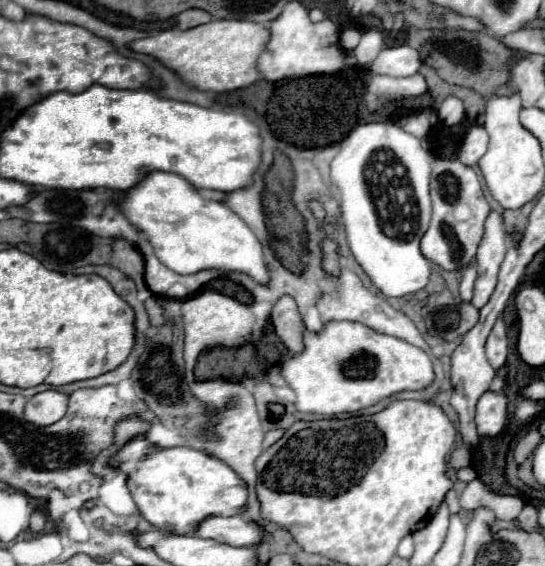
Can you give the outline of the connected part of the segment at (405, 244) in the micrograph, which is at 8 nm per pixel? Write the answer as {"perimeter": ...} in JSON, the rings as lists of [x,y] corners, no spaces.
{"perimeter":[[[387,121],[357,125],[347,135],[341,153],[331,161],[331,181],[341,191],[341,219],[349,249],[355,261],[363,267],[373,285],[385,297],[403,297],[409,293],[417,293],[429,281],[431,263],[419,251],[419,241],[427,231],[431,219],[429,177],[431,165],[427,151],[421,145],[421,139],[405,133],[401,127]]]}

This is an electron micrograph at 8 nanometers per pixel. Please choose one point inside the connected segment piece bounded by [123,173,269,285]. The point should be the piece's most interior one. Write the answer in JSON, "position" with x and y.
{"position":[189,234]}

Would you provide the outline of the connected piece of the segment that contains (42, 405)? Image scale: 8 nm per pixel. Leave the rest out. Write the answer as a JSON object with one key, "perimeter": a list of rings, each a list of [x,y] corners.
{"perimeter":[[[47,389],[43,393],[33,395],[27,405],[25,405],[25,419],[33,425],[53,425],[59,421],[65,411],[67,411],[69,395],[57,391],[57,389]]]}

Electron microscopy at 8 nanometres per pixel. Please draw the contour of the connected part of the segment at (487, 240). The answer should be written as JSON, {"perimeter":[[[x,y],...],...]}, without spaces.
{"perimeter":[[[491,211],[485,221],[485,233],[477,247],[477,281],[475,281],[475,295],[473,295],[473,307],[481,309],[491,293],[495,291],[497,273],[501,267],[501,261],[505,257],[505,251],[509,247],[509,239],[503,227],[503,217],[497,211]]]}

